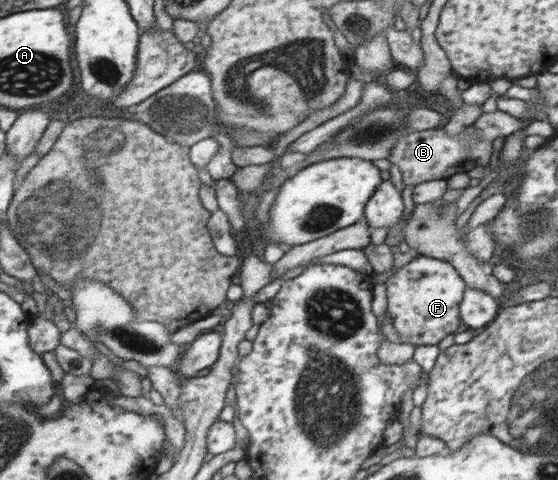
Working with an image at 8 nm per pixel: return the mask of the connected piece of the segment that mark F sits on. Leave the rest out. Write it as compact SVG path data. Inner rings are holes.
M418 255L392 273L384 282L387 298L385 312L391 318L398 343L414 347L436 345L446 334L458 328L458 302L463 298L466 284L451 263Z

